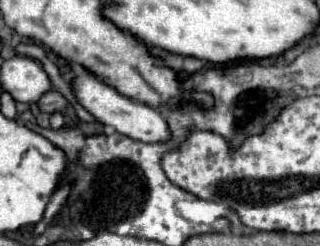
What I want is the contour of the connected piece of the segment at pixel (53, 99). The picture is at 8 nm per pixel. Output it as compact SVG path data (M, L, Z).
M49 90L47 94L43 94L41 98L39 98L39 102L37 102L37 108L41 110L41 112L59 112L59 110L63 110L67 106L67 100L57 92L57 90Z

